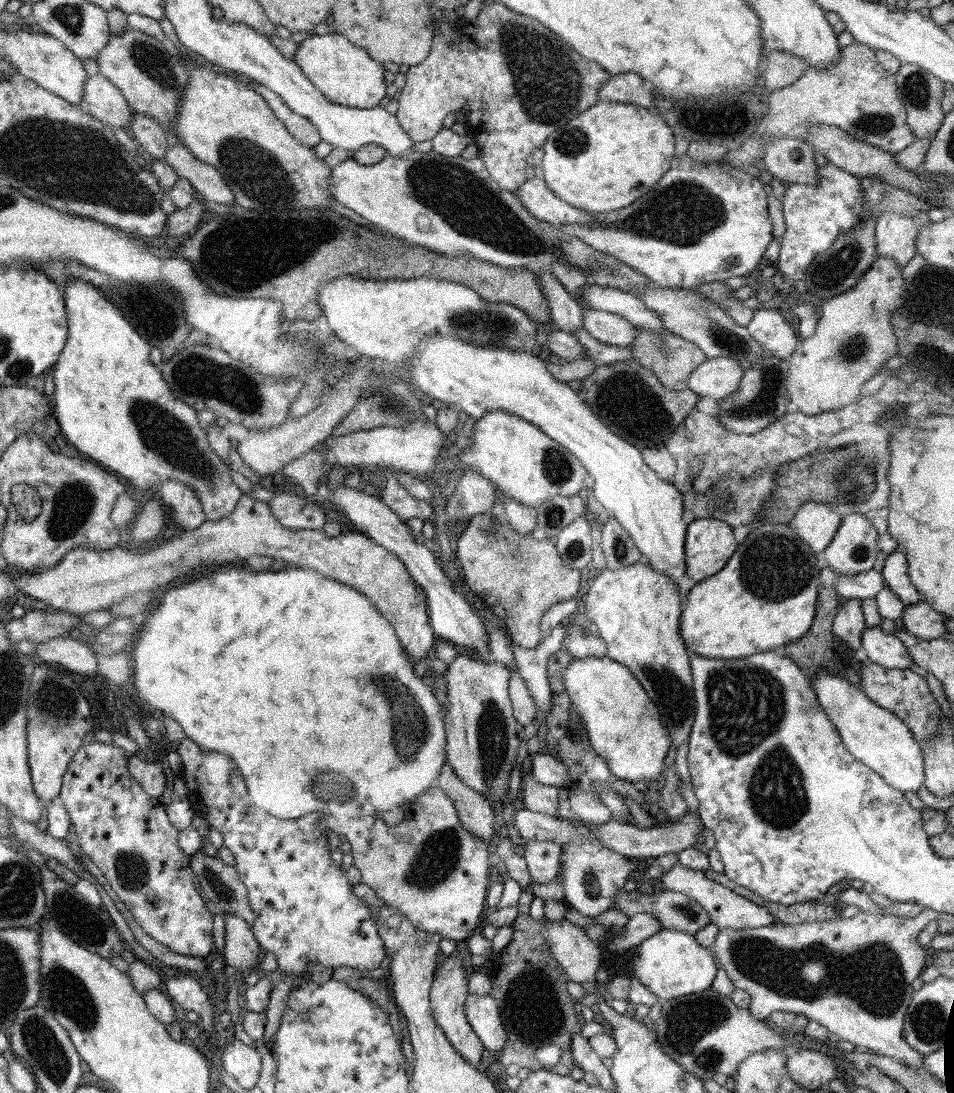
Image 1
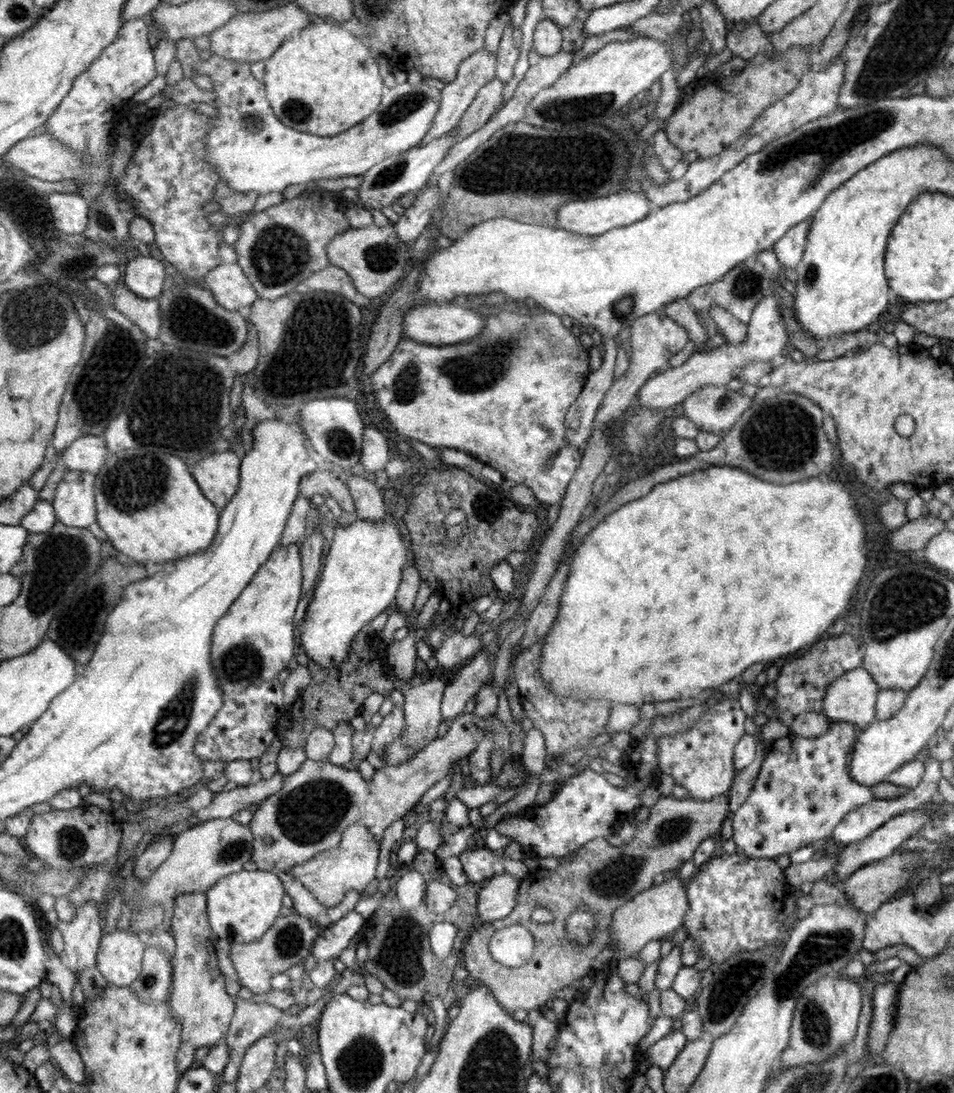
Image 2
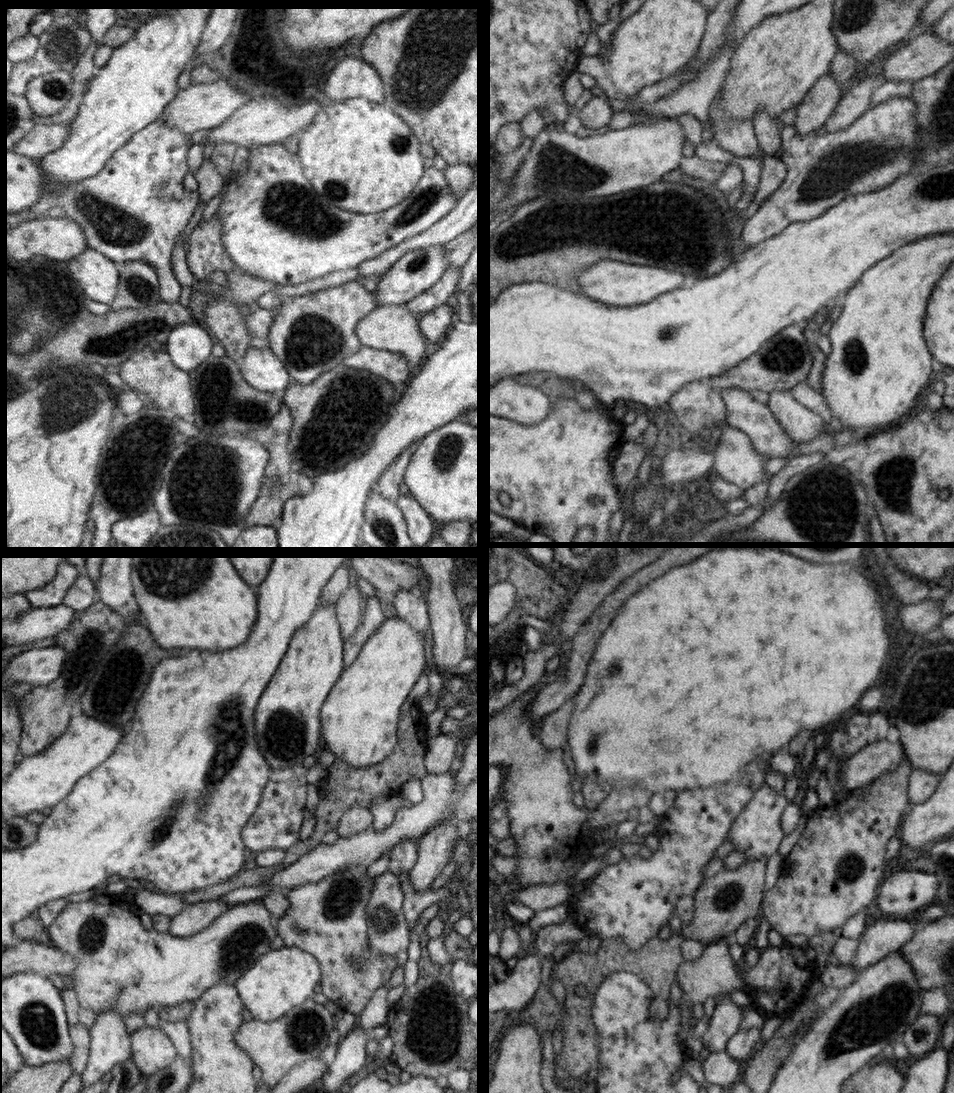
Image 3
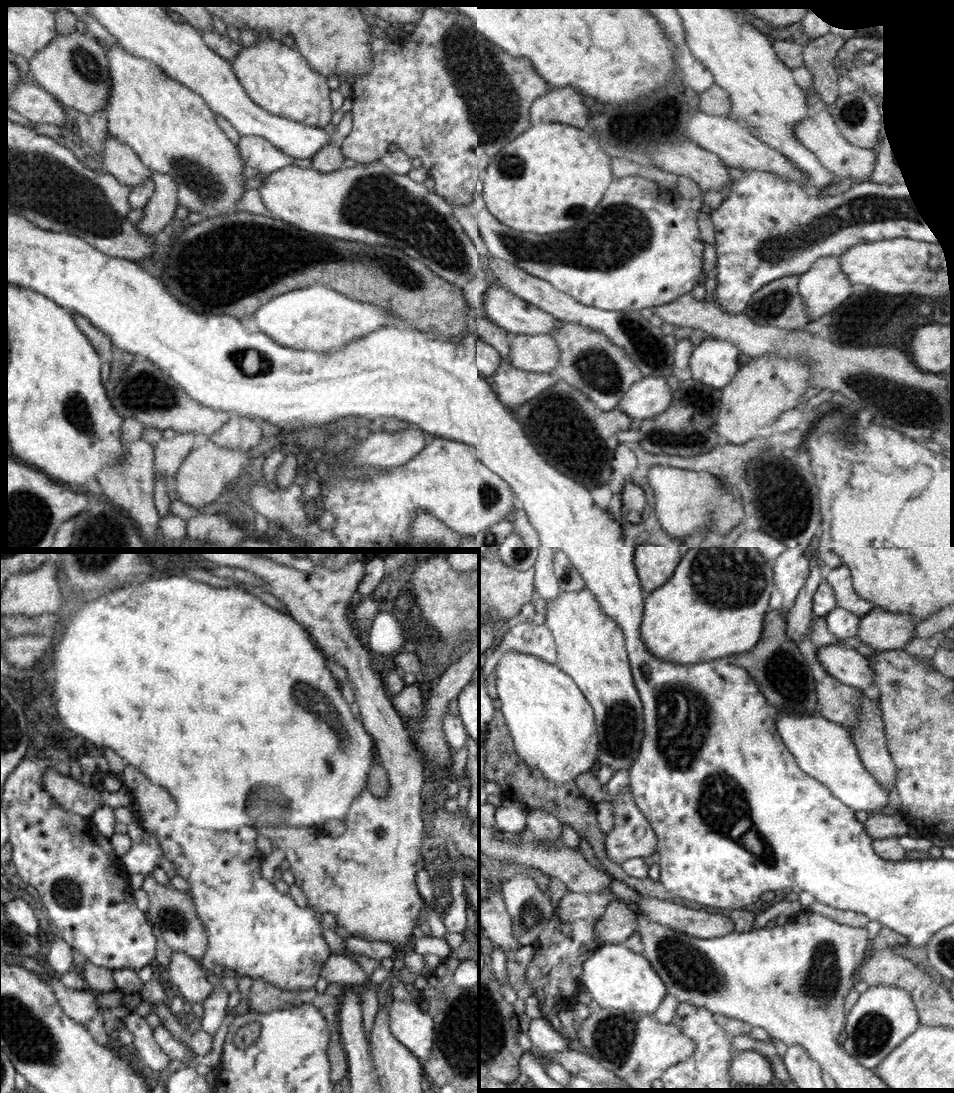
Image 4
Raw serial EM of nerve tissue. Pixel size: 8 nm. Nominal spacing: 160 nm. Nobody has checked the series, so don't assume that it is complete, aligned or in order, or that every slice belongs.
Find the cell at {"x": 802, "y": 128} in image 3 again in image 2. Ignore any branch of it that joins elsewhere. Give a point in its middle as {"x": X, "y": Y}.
{"x": 793, "y": 3}

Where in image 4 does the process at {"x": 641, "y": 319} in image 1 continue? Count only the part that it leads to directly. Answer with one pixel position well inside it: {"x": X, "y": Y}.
{"x": 504, "y": 308}

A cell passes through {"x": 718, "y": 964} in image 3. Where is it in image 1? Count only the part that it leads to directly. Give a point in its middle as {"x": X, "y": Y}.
{"x": 241, "y": 951}

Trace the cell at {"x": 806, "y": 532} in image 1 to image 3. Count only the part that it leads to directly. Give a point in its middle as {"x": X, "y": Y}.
{"x": 136, "y": 533}

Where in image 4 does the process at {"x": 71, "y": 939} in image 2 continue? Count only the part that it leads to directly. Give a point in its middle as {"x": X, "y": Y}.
{"x": 805, "y": 1070}

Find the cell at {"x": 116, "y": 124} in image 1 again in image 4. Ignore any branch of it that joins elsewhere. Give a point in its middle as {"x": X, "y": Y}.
{"x": 31, "y": 101}

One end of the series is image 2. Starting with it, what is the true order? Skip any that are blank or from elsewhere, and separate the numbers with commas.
2, 3, 4, 1

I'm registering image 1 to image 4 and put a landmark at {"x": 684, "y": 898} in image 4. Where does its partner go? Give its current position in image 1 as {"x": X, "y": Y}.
{"x": 741, "y": 886}

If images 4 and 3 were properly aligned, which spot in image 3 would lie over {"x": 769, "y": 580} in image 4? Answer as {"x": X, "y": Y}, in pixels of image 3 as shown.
{"x": 138, "y": 575}

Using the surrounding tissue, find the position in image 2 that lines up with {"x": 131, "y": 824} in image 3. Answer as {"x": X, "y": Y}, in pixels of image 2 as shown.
{"x": 99, "y": 745}

